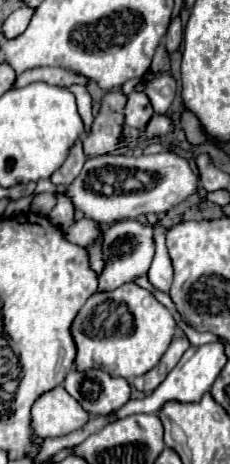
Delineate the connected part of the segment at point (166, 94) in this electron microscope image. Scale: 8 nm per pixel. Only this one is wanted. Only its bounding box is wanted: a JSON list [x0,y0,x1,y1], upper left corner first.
[136,72,176,114]

